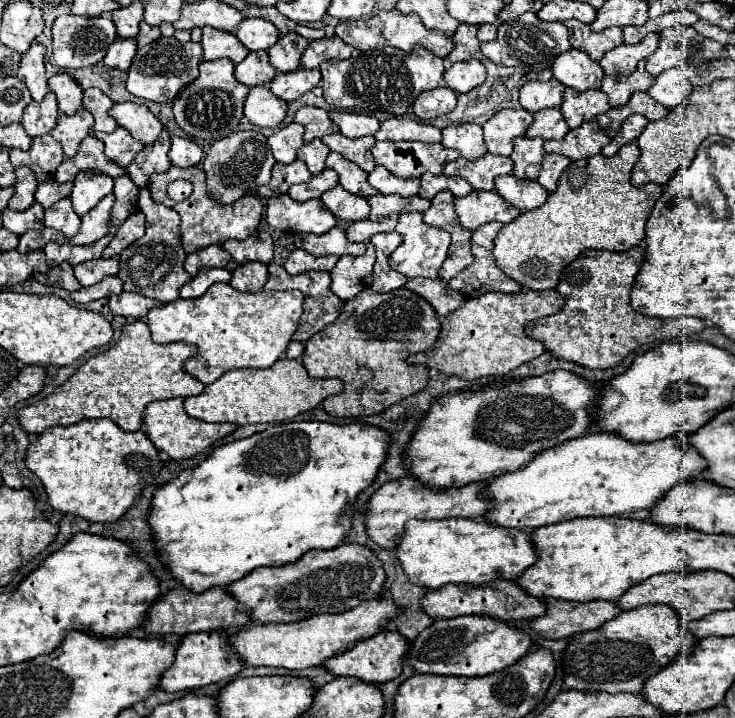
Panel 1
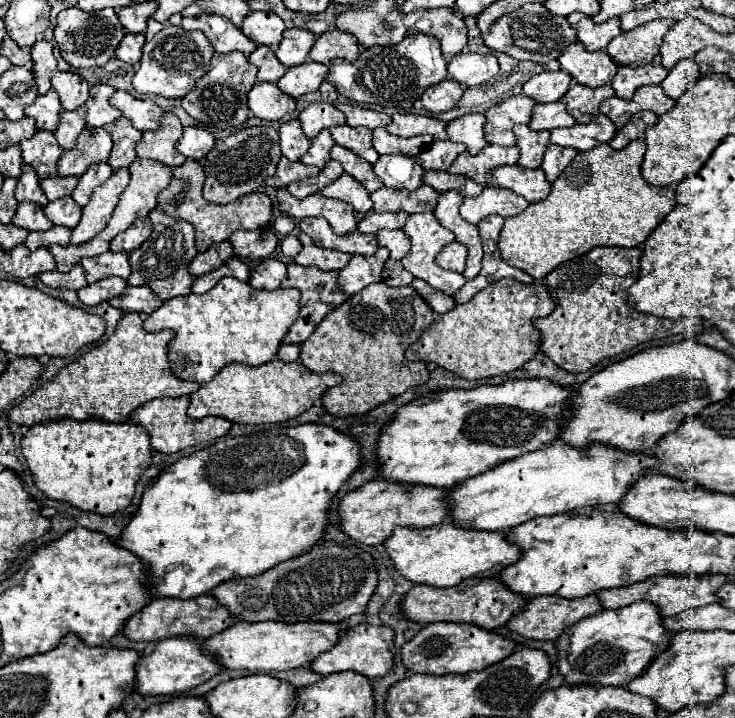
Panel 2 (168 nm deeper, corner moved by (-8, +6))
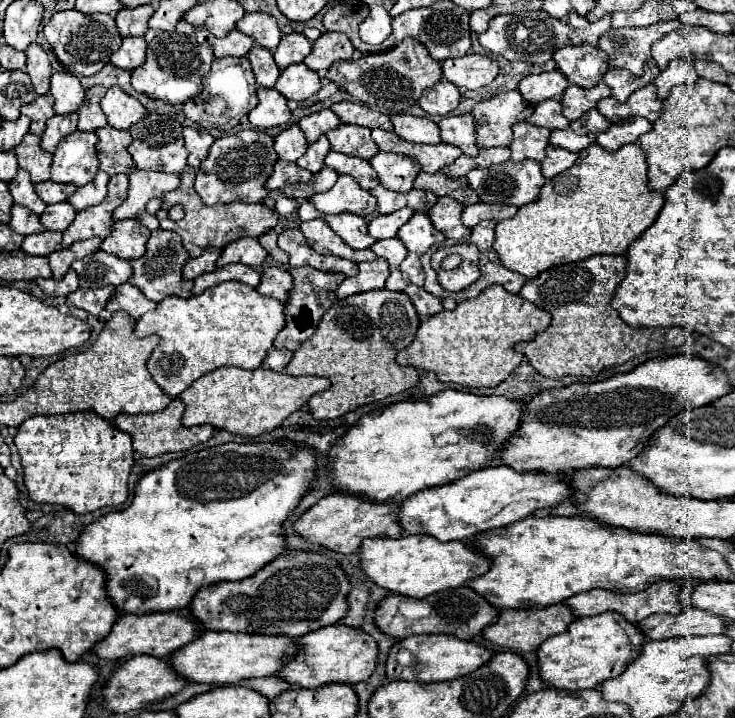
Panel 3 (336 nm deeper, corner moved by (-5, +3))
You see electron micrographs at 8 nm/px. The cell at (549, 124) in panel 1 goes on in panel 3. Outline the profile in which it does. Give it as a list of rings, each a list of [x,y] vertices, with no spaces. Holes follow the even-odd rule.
[[[544,100],[536,104],[534,114],[528,118],[530,124],[570,124],[568,118],[562,114],[562,104],[558,100]]]

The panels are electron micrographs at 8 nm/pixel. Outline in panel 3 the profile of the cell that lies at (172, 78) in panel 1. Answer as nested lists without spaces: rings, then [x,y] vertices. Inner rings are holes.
[[[158,32],[148,44],[146,62],[132,72],[132,86],[154,100],[162,100],[166,104],[184,104],[200,94],[202,78],[208,74],[212,60],[212,48],[198,44],[194,36],[180,32]]]

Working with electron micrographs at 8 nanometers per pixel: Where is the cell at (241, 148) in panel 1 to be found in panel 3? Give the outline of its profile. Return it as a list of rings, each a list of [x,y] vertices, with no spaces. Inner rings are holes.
[[[242,130],[232,136],[218,138],[212,144],[208,158],[196,172],[196,192],[208,206],[224,202],[262,202],[270,194],[264,188],[264,182],[272,174],[272,166],[276,164],[276,160],[274,138],[262,130]]]

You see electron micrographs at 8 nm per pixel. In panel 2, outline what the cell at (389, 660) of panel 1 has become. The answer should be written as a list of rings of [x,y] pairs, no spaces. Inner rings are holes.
[[[367,623],[355,625],[355,627],[347,629],[347,633],[341,635],[339,643],[331,651],[325,651],[323,655],[319,655],[319,659],[315,659],[311,663],[311,669],[321,675],[331,675],[331,673],[339,673],[339,671],[355,671],[355,673],[367,675],[369,679],[383,677],[395,665],[393,653],[391,653],[393,639],[395,639],[395,631],[391,631],[391,627],[385,627],[385,625],[373,627]]]

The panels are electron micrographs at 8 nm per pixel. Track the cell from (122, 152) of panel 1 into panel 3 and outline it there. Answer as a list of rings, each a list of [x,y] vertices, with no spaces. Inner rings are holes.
[[[104,126],[102,130],[96,130],[96,136],[98,136],[96,154],[100,170],[104,170],[108,176],[116,176],[116,174],[130,174],[136,168],[132,156],[128,154],[128,146],[132,144],[132,136],[128,130],[116,130],[112,126]]]

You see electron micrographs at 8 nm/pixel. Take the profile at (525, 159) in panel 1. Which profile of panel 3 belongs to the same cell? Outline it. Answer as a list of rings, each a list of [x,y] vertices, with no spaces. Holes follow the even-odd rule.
[[[520,122],[512,130],[514,130],[514,140],[510,144],[512,160],[542,162],[546,158],[546,146],[548,146],[548,138],[550,138],[550,132],[546,128],[540,128],[540,126],[528,124],[528,122]]]

